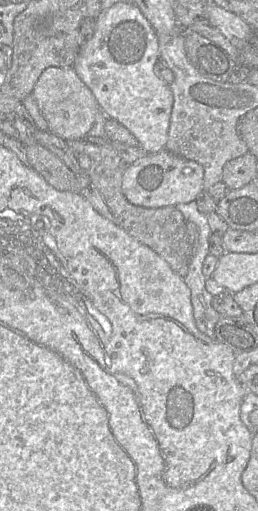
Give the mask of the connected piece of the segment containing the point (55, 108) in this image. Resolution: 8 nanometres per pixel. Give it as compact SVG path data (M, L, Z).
M73 66L46 68L31 95L48 124L48 131L66 141L89 136L97 114L102 111L93 92L80 79Z

